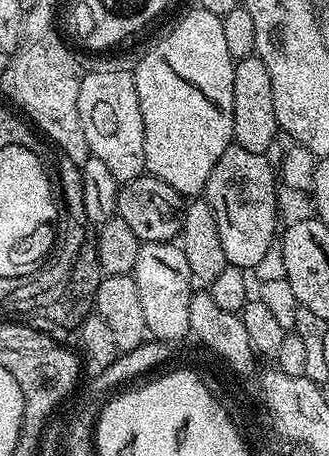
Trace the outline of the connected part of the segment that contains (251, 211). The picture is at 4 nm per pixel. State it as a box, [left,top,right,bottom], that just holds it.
[205,143,279,270]

